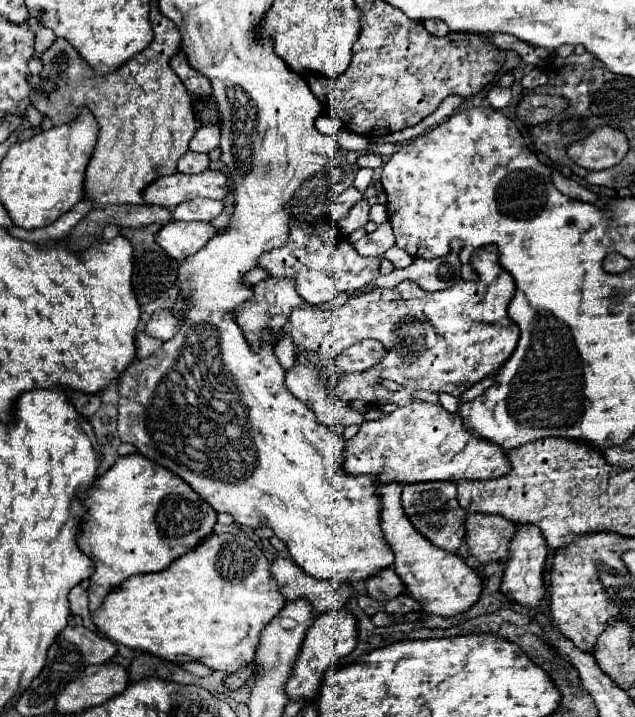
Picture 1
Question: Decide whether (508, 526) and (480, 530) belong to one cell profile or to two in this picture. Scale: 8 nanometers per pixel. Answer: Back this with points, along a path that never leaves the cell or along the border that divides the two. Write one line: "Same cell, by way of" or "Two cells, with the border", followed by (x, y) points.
Same cell, by way of (509, 527)

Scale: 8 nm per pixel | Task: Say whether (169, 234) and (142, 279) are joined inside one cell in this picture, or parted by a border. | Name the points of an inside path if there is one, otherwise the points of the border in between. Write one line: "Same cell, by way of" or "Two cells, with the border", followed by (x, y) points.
Two cells, with the border (161, 226), (161, 229), (155, 236), (156, 243), (163, 249), (165, 254), (179, 262)

